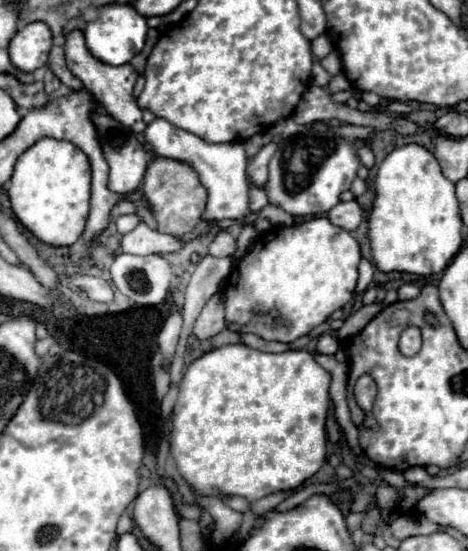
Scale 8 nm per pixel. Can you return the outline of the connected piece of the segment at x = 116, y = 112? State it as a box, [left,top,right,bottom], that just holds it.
[65,29,149,149]

